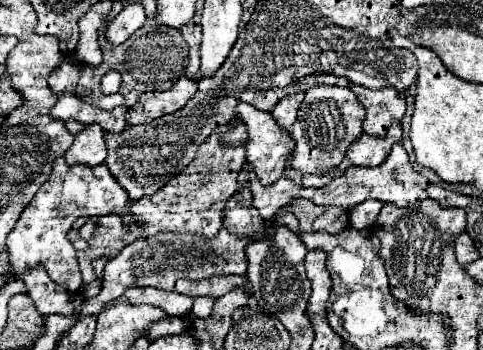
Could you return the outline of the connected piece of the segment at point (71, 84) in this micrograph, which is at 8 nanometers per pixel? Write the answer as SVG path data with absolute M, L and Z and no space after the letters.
M62 59L62 65L58 65L58 69L54 69L54 73L50 73L48 85L54 93L74 93L74 87L78 85L78 65L72 63L70 59Z

